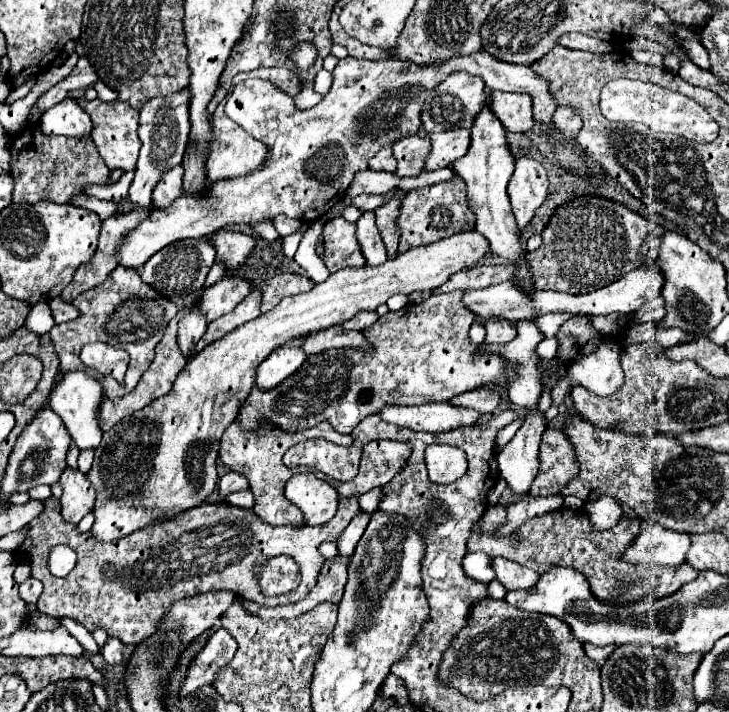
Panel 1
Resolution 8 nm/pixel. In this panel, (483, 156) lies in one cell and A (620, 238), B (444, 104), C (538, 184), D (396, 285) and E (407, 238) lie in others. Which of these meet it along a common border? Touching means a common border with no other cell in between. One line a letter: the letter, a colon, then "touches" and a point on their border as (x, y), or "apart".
A: touches (529, 272)
B: touches (477, 116)
C: touches (509, 198)
D: touches (483, 237)
E: touches (467, 201)

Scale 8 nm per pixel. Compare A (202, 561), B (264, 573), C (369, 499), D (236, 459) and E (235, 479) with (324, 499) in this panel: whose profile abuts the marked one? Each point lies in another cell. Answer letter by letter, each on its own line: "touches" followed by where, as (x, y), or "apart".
A: touches (329, 520)
B: apart
C: apart
D: touches (293, 502)
E: apart

